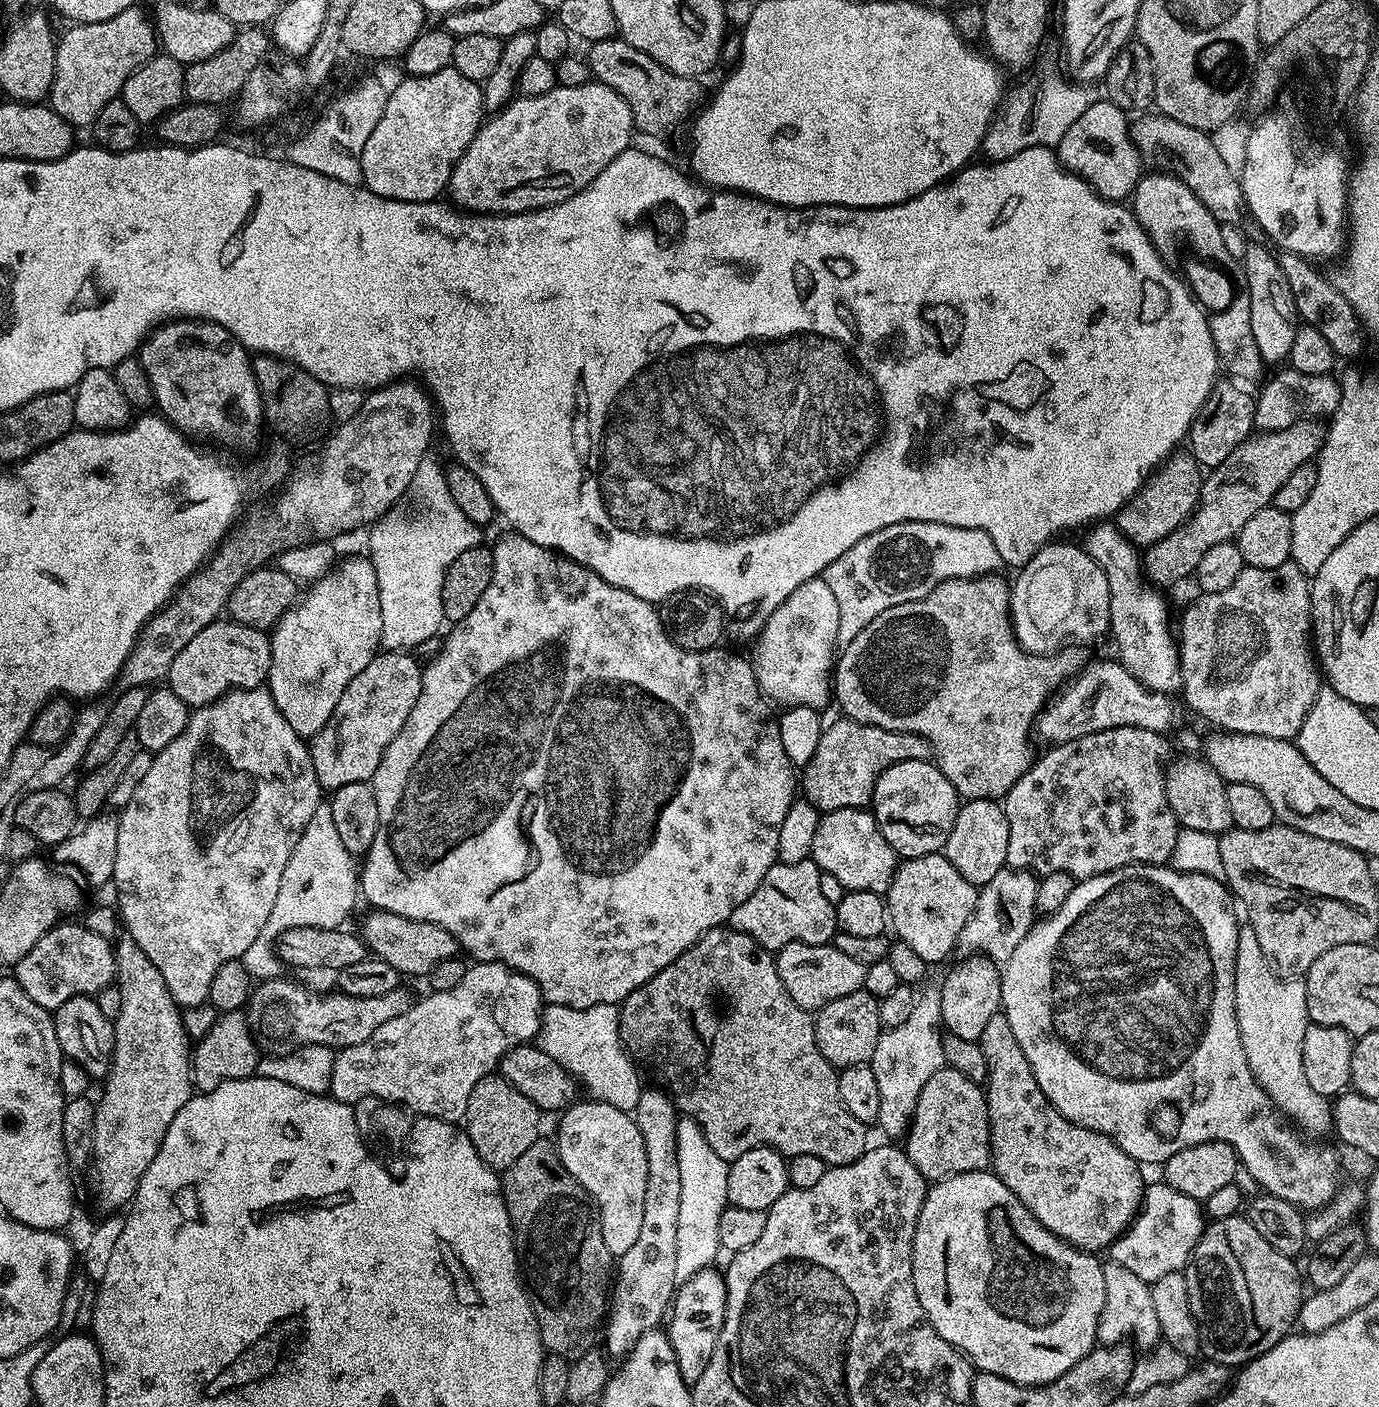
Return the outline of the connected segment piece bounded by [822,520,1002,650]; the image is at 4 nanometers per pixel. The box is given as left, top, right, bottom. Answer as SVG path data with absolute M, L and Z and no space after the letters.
M898 522L874 534L866 534L846 554L842 554L824 572L823 580L838 601L837 649L843 650L890 606L926 598L942 582L971 576L986 576L1001 571L998 546L982 530L946 526L938 522Z

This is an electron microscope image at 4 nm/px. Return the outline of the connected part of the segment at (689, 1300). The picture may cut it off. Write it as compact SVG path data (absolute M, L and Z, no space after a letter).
M715 1267L704 1268L698 1274L694 1274L694 1278L677 1287L670 1315L666 1320L666 1331L685 1384L694 1385L698 1378L702 1378L706 1365L710 1363L710 1354L714 1354L714 1346L718 1346L725 1316L726 1282L723 1271Z

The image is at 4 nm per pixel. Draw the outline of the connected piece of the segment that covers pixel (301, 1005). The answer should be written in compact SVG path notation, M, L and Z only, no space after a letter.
M269 978L259 981L252 989L246 1005L248 1027L265 1053L285 1056L298 1052L311 1044L333 1050L349 1048L366 1042L386 1022L406 1014L414 1002L414 996L404 986L389 990L375 998L354 998L343 994L319 996L296 980Z

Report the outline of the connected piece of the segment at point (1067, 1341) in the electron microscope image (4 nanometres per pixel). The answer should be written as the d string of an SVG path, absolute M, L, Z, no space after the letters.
M991 1170L954 1174L947 1176L945 1180L935 1181L924 1196L912 1243L914 1290L918 1294L918 1302L922 1302L922 1310L930 1326L934 1326L934 1330L938 1330L938 1334L946 1338L946 1342L950 1342L959 1352L964 1353L979 1371L998 1374L1015 1384L1029 1386L1049 1384L1062 1378L1062 1374L1066 1374L1070 1366L1086 1358L1086 1354L1090 1354L1092 1349L1097 1347L1096 1331L1106 1302L1106 1278L1104 1264L1096 1260L1099 1259L1093 1253L1075 1248L1074 1245L1058 1239L1050 1230L1046 1230L1046 1226L1042 1226L1042 1222L1038 1222L1038 1218L1034 1218L1034 1214L1030 1214L1030 1210L1022 1206L1022 1202L1018 1202L1016 1195Z

